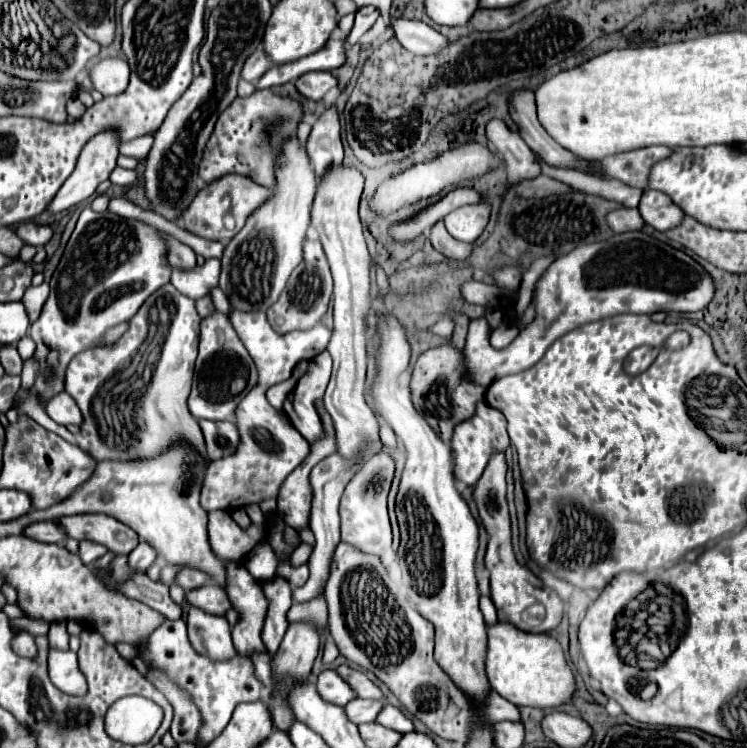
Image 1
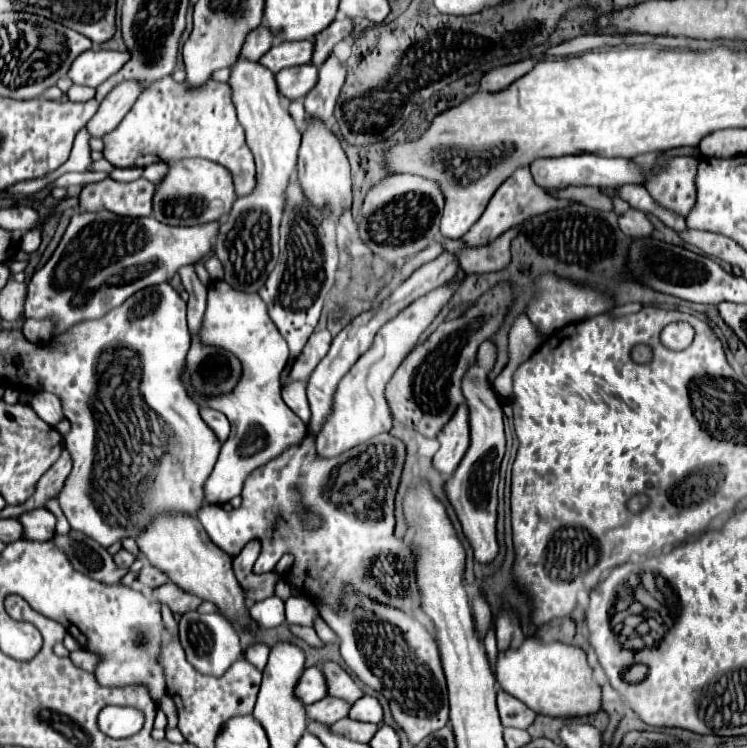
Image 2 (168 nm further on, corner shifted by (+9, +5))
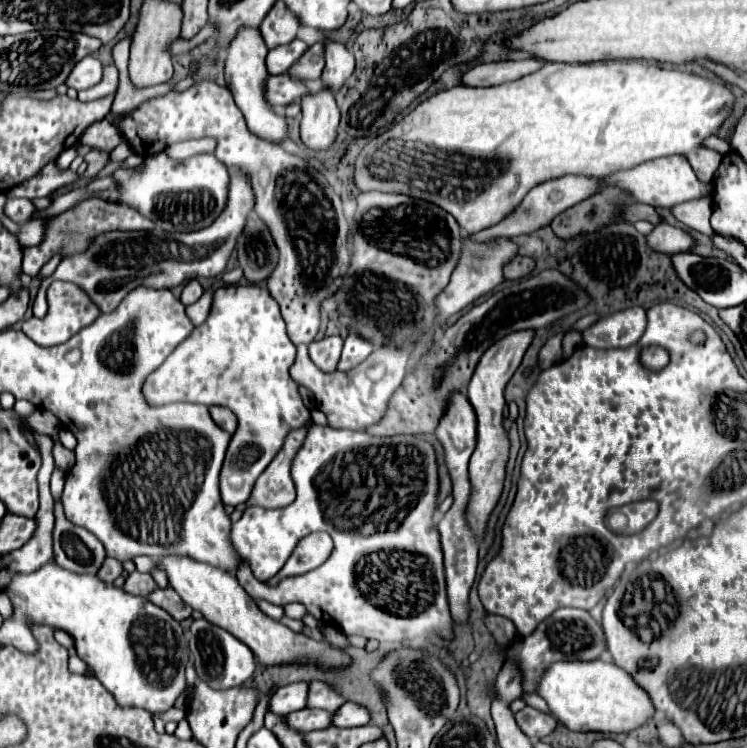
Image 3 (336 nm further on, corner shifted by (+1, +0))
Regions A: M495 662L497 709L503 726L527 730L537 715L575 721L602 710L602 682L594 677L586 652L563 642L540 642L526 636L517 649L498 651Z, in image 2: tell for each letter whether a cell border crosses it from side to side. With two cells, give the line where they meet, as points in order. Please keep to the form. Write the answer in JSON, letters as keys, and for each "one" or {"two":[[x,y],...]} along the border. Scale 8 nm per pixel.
{"A":{"two":[[498,689],[504,689],[517,697],[537,714]]}}

